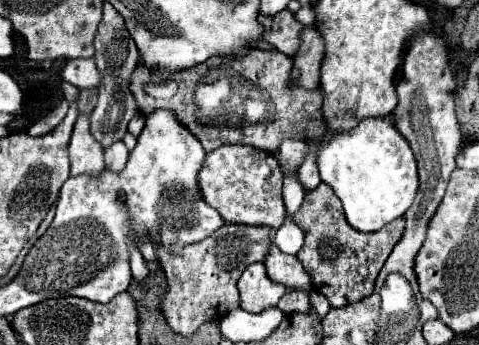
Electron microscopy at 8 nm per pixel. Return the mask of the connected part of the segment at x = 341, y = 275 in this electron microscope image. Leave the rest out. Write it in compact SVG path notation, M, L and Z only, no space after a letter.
M323 182L315 190L307 192L305 202L293 214L293 222L305 232L305 244L297 258L309 272L313 288L329 300L331 308L353 304L373 292L379 270L405 230L405 218L397 218L389 226L383 226L371 234L353 230L353 226L345 220L341 200L335 196L333 188Z

